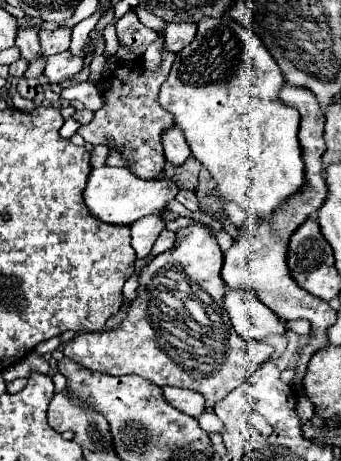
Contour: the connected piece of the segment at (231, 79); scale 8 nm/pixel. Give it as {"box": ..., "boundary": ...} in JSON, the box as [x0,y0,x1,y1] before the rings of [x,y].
{"box":[158,17,306,219],"boundary":[[[206,17],[198,23],[194,41],[176,53],[170,75],[158,93],[160,105],[174,115],[174,125],[182,129],[192,155],[216,179],[218,193],[236,203],[246,215],[252,213],[258,219],[270,217],[306,183],[304,159],[298,143],[300,113],[278,99],[282,85],[284,77],[258,35],[236,21]]]}

